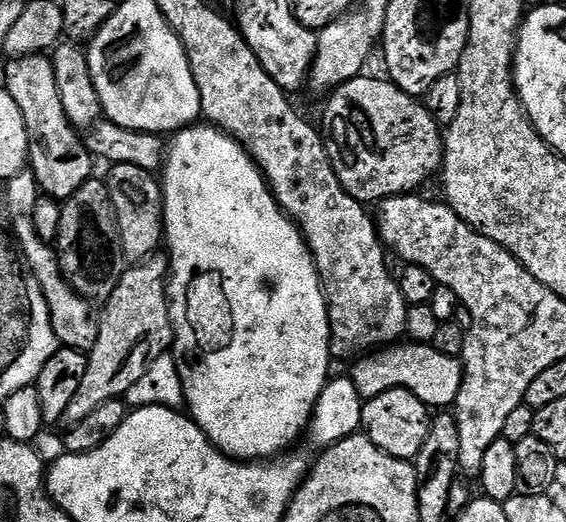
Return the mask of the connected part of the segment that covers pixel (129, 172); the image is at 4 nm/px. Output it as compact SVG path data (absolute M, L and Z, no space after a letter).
M114 163L108 168L107 182L113 208L117 214L117 228L121 234L121 248L126 260L136 265L158 254L165 234L165 196L162 184L154 172L139 169L139 165Z

